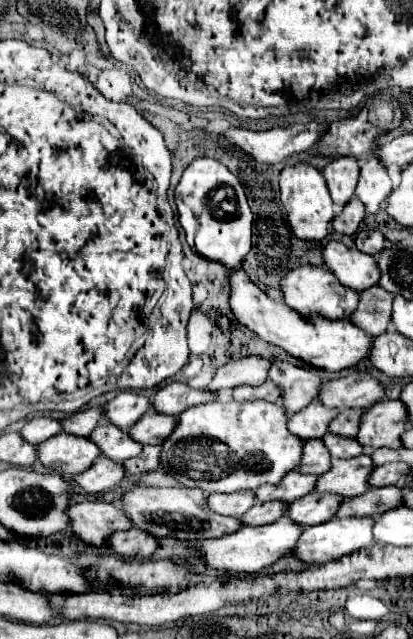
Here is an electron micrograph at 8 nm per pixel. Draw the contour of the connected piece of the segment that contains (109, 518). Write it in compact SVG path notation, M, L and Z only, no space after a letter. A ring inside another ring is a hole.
M74 502L70 504L68 516L72 520L72 530L86 544L100 550L106 548L110 534L132 528L128 516L118 506L108 502Z

